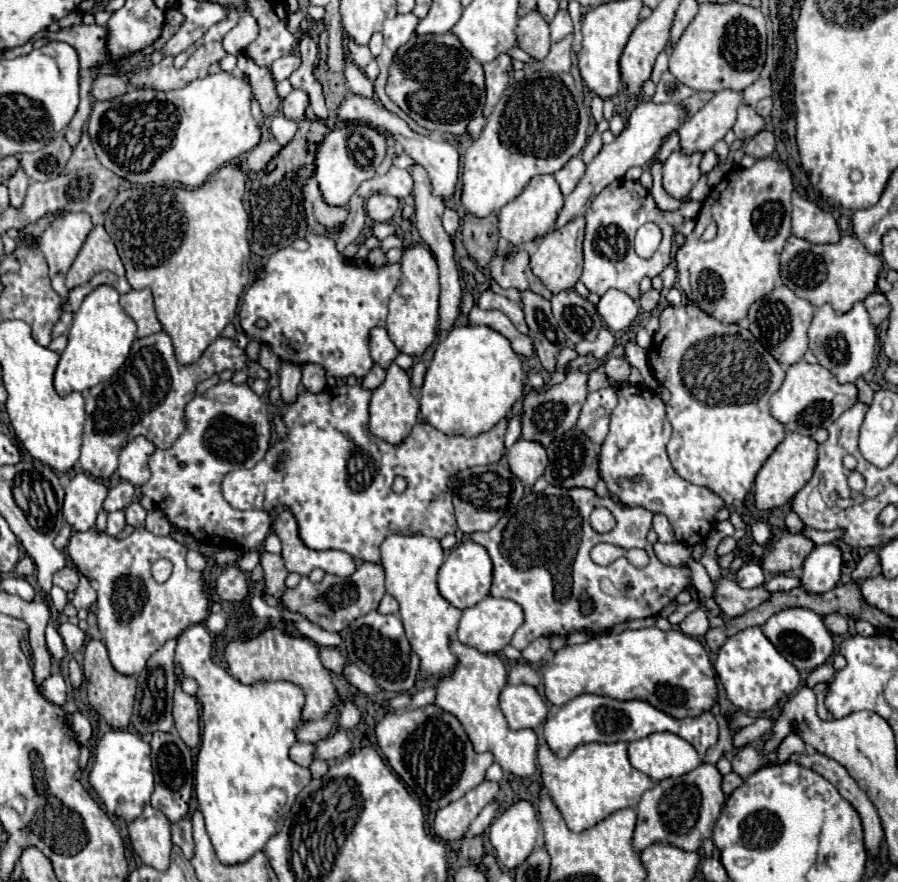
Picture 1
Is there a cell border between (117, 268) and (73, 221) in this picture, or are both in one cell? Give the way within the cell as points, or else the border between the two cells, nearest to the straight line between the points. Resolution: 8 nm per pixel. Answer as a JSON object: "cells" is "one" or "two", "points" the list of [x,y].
{"cells":"two","points":[[68,290],[65,285],[68,270],[72,267],[78,252],[82,249],[84,242],[88,239],[95,225]]}

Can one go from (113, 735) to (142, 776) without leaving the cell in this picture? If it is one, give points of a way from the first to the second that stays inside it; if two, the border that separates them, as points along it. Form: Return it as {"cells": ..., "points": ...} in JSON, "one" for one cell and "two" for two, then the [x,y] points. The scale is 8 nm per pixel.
{"cells":"one","points":[[120,755]]}

